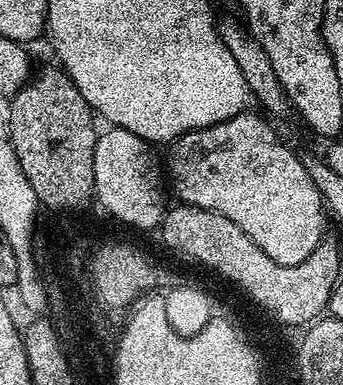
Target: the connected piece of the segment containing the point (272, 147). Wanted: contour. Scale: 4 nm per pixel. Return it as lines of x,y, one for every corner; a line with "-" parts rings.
242,111
237,117
174,140
167,163
165,159
169,187
175,190
180,204
200,207
233,221
277,265
301,265
325,238
324,199
305,173
302,158
279,140
262,114
253,112

